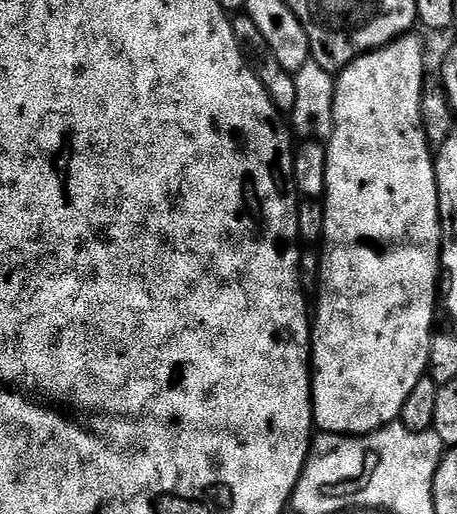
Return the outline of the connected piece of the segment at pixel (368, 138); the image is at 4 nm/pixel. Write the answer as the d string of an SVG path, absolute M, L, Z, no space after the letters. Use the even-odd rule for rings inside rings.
M406 35L400 37L398 41L393 41L390 45L384 45L382 49L376 49L373 53L363 55L359 59L355 59L346 69L342 69L336 74L335 80L337 90L335 91L335 103L333 104L333 133L329 136L328 142L325 145L327 151L327 187L325 188L325 196L323 204L325 206L325 235L323 244L320 246L321 258L321 278L319 292L316 294L317 305L315 301L315 320L312 322L313 330L313 348L311 350L311 376L313 378L313 423L320 432L323 433L340 433L342 435L364 435L373 433L376 429L382 429L384 425L392 425L400 418L403 411L403 403L407 403L407 395L411 395L411 391L415 387L415 383L419 383L421 377L426 376L429 367L429 348L431 347L431 339L435 332L435 324L433 325L433 308L438 308L439 305L439 289L437 293L437 277L439 281L439 270L441 269L441 220L439 219L439 195L437 194L437 184L435 183L435 171L433 170L434 154L429 147L429 141L425 137L425 132L421 126L421 100L423 99L423 87L427 80L427 72L425 73L425 49L421 46L421 41L414 35Z

